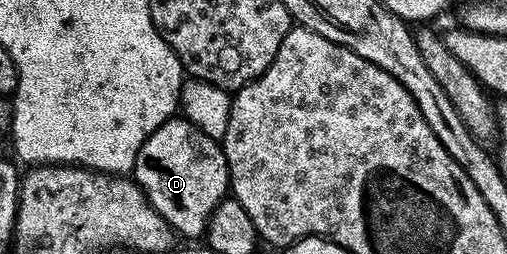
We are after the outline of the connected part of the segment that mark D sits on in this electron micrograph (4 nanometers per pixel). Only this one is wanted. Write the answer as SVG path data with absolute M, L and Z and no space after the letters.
M171 118L164 121L140 146L138 157L134 159L132 179L146 195L146 201L150 203L150 207L166 221L173 231L175 228L182 236L202 238L206 235L210 215L214 213L219 202L227 199L230 171L219 141L204 134L190 120Z

